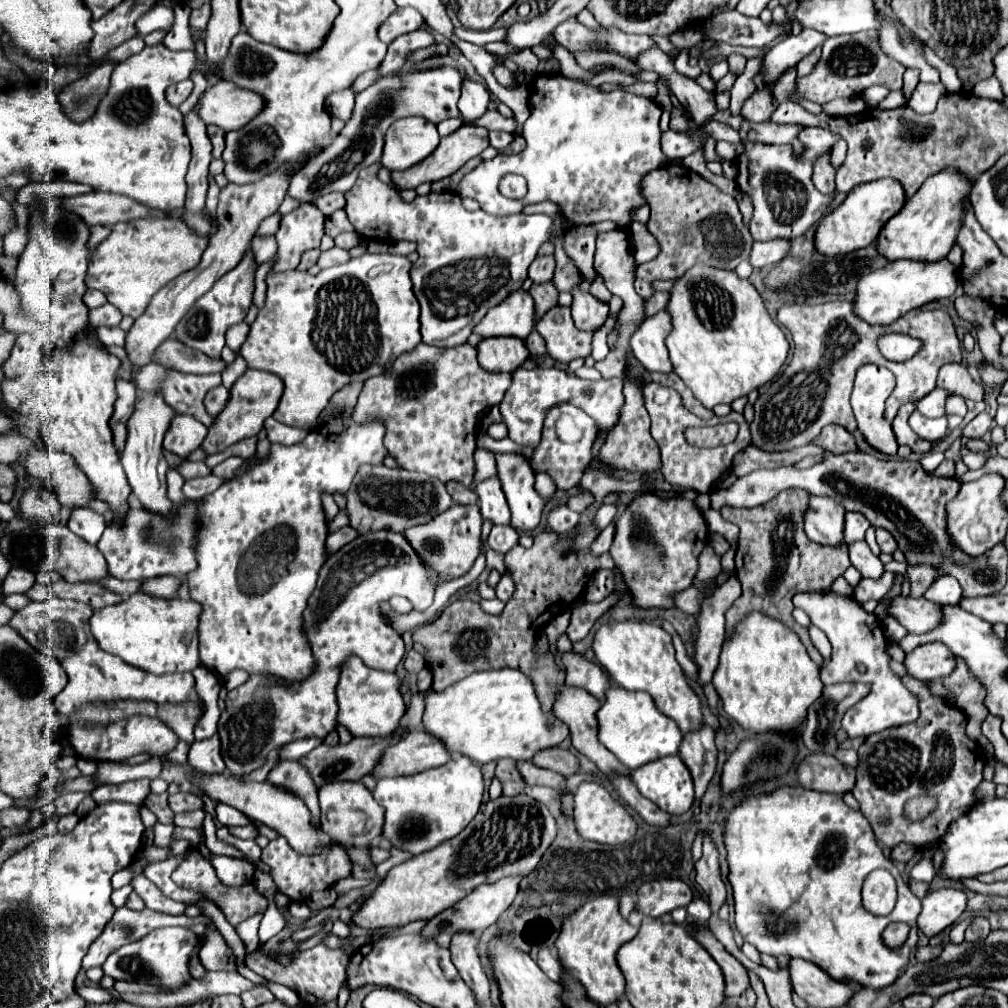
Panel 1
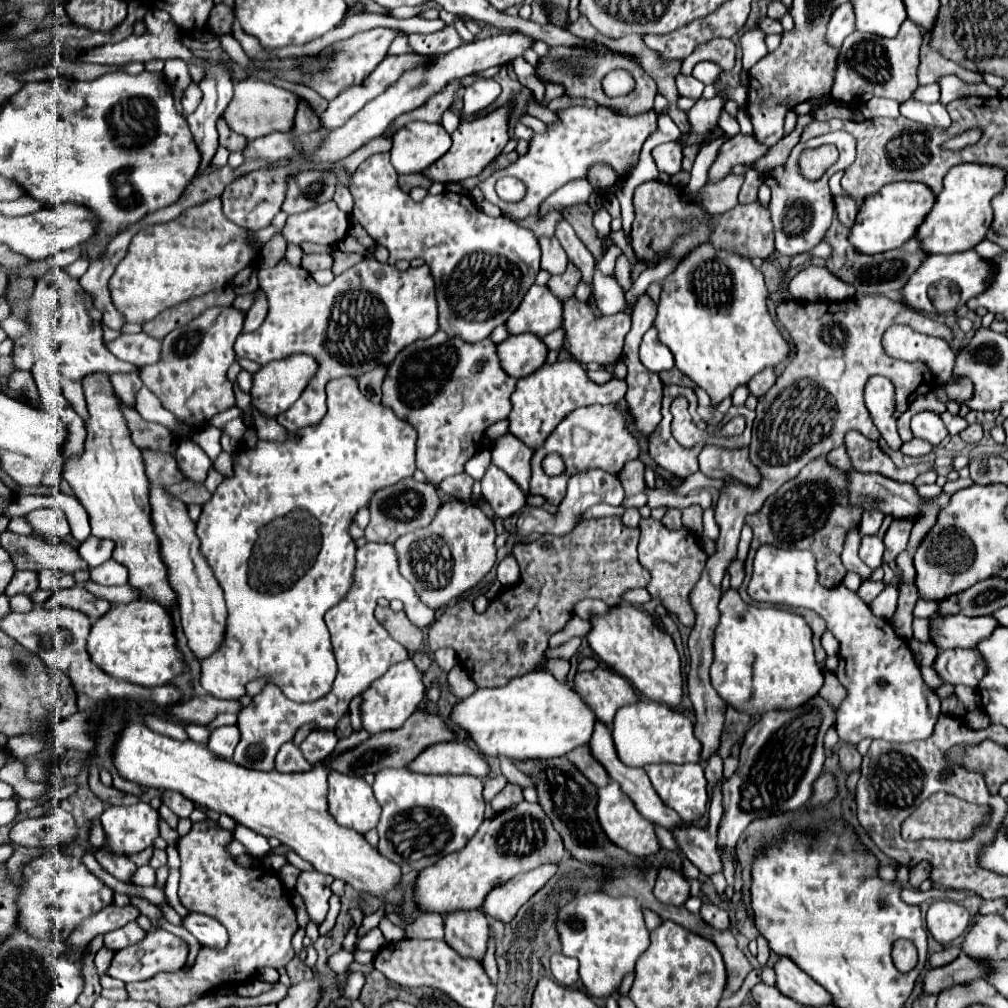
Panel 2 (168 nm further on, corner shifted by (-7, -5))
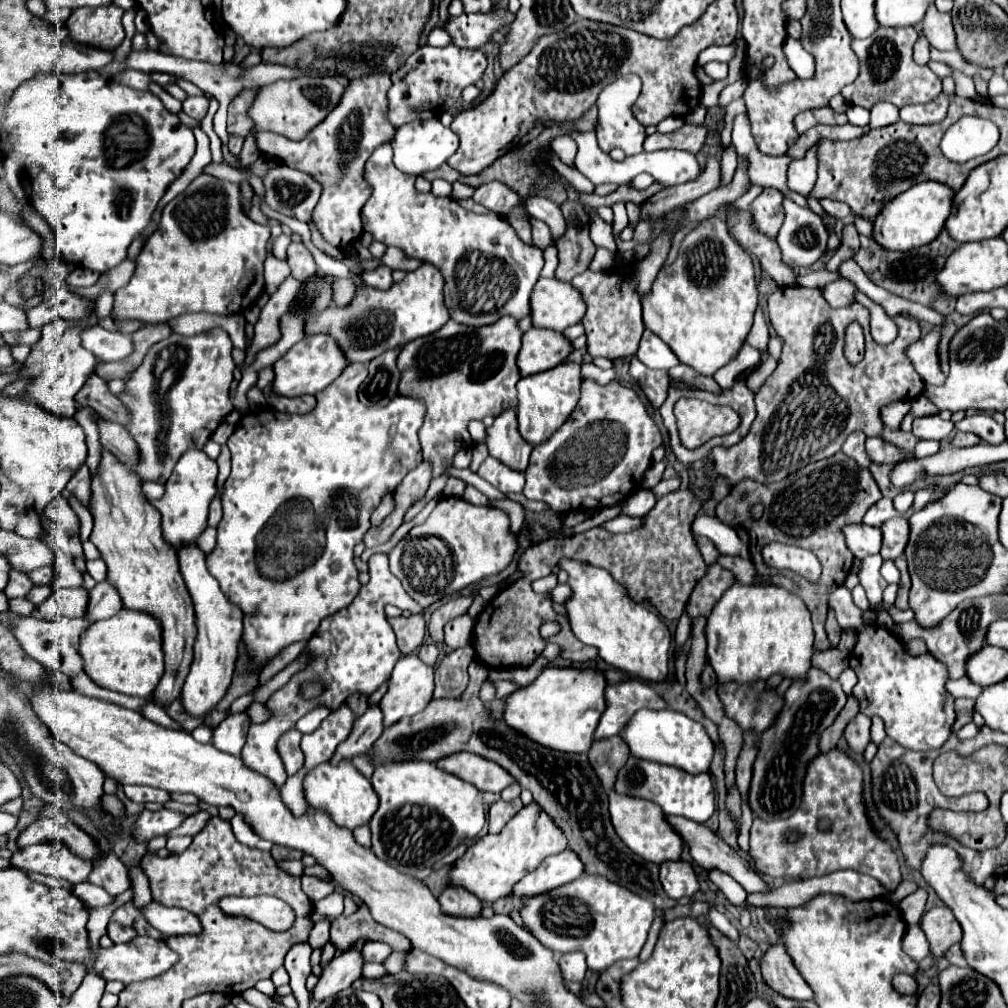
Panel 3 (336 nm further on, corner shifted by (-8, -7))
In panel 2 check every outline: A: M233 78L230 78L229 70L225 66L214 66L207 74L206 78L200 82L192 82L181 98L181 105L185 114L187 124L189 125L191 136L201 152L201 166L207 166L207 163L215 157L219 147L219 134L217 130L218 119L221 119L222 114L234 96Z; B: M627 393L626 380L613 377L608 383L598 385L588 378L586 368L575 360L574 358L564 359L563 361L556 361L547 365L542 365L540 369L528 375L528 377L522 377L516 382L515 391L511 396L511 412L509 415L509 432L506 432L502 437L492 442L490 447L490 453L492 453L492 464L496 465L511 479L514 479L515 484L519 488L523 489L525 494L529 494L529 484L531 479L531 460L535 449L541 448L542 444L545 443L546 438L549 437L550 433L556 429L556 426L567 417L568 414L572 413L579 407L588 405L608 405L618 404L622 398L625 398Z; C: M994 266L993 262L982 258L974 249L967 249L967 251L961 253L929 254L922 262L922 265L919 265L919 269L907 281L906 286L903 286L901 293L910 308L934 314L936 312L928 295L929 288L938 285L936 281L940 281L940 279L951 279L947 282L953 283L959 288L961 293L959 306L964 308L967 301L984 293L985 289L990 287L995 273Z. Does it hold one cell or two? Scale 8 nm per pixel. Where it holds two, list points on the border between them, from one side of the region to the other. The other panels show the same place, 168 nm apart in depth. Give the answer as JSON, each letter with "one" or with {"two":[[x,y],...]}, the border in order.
{"A":{"two":[[198,83],[202,94],[201,100],[193,111],[185,116]]},"B":{"two":[[509,432],[521,440],[533,450]]},"C":"one"}

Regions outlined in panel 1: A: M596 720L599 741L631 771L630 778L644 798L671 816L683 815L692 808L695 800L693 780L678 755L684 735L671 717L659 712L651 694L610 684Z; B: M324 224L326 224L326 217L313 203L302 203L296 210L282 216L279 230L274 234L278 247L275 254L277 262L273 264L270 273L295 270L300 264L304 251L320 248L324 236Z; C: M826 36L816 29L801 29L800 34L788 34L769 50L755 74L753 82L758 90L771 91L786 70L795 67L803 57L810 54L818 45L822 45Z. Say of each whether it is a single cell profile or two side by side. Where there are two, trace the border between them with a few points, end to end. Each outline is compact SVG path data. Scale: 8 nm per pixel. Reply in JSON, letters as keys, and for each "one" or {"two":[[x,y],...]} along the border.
{"A":{"two":[[677,755],[669,754],[659,757],[631,771]]},"B":"one","C":"one"}

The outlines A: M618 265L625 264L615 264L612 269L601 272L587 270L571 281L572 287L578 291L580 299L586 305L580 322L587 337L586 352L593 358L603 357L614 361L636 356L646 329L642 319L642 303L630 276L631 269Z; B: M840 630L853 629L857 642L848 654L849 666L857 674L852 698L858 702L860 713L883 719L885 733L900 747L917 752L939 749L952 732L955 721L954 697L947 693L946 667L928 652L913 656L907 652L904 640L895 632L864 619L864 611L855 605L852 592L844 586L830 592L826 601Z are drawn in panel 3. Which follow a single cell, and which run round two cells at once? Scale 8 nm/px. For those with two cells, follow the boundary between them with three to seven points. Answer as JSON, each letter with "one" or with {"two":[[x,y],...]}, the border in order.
{"A":"one","B":"one"}

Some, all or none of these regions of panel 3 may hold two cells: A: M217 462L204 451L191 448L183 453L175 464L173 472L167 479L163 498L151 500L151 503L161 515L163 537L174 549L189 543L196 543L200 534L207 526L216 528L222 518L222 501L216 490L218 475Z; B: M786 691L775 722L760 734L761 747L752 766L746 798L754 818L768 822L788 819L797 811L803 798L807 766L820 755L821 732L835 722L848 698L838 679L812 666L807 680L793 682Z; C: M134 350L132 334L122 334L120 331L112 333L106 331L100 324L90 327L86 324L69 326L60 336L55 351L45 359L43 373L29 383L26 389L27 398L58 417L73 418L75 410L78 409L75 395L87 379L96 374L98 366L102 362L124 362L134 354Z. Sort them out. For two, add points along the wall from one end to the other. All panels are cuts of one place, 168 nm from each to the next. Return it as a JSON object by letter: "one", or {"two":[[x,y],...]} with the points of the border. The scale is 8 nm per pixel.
{"A":{"two":[[217,491],[208,505],[208,525]]},"B":"one","C":{"two":[[89,327],[81,334],[81,343],[101,362]]}}

